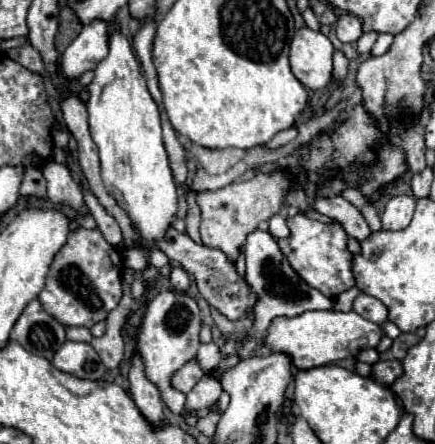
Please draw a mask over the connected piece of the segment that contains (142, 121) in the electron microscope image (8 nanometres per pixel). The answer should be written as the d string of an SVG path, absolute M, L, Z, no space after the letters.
M112 22L108 34L108 56L94 68L94 80L86 86L86 112L90 136L100 152L102 180L116 202L132 216L132 224L148 236L160 240L178 212L178 196L168 154L162 142L160 114L146 88L146 78L134 54L132 42Z

